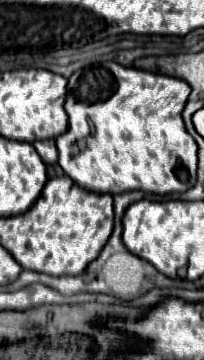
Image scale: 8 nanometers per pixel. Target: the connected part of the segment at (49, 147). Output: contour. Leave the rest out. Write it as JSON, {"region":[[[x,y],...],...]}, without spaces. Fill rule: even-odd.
{"region":[[[38,140],[38,142],[34,142],[34,148],[40,154],[40,158],[42,158],[44,164],[54,164],[56,162],[58,150],[56,150],[54,140]]]}

